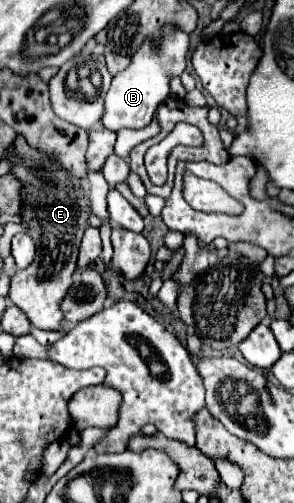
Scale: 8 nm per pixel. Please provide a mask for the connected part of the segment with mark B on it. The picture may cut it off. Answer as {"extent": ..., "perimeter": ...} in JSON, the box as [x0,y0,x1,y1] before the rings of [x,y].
{"extent":[102,27,188,133],"perimeter":[[[164,27],[164,37],[154,47],[152,43],[144,43],[140,51],[132,57],[132,63],[112,79],[112,85],[104,99],[102,125],[116,133],[120,129],[142,129],[150,125],[156,107],[170,93],[168,87],[170,75],[180,75],[186,69],[186,53],[188,53],[188,33],[172,27]]]}

